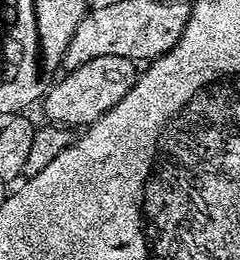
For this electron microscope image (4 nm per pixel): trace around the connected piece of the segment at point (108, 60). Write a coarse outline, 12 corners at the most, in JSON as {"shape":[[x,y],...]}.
{"shape":[[100,55],[45,94],[46,118],[89,127],[134,86],[135,62]]}

